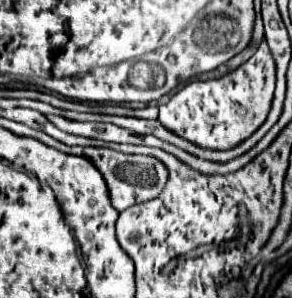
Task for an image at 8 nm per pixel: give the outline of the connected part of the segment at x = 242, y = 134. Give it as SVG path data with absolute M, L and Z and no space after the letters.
M263 41L257 53L239 69L211 81L193 81L177 91L167 105L159 107L159 121L201 147L231 149L253 135L267 119L275 89L275 63Z

